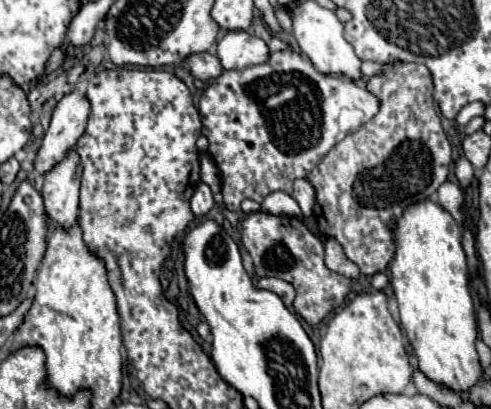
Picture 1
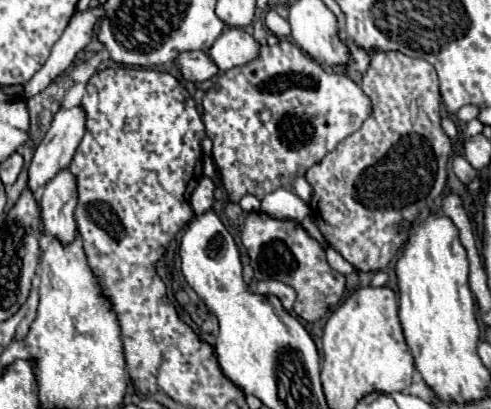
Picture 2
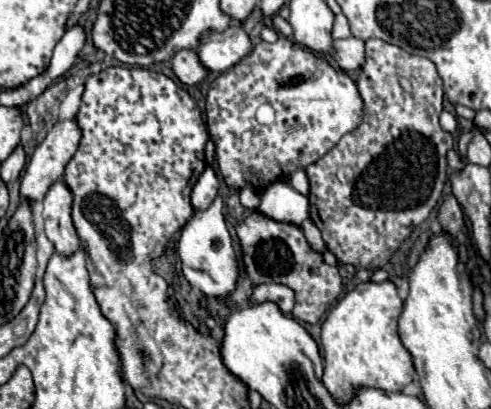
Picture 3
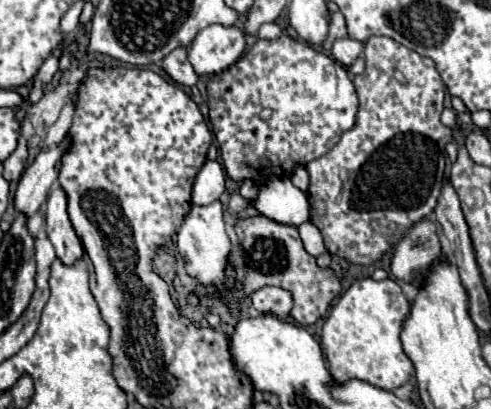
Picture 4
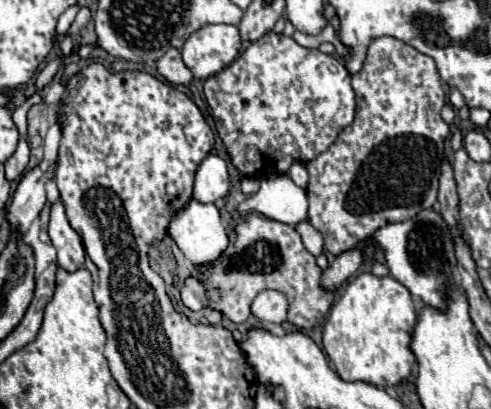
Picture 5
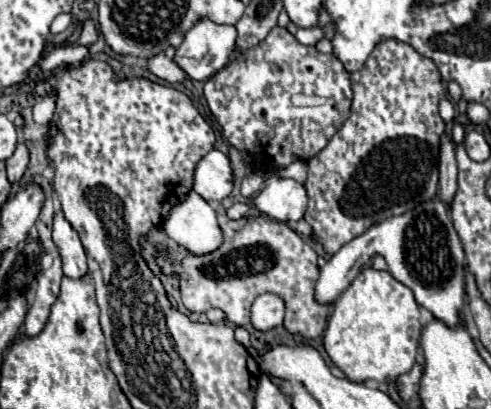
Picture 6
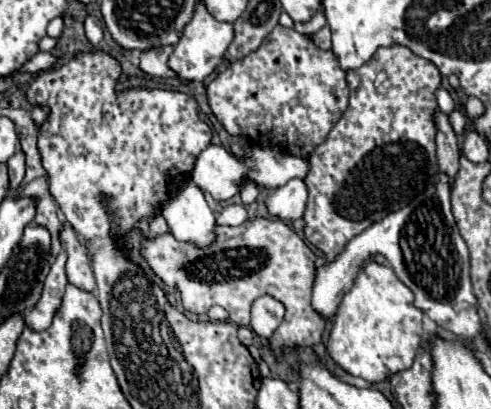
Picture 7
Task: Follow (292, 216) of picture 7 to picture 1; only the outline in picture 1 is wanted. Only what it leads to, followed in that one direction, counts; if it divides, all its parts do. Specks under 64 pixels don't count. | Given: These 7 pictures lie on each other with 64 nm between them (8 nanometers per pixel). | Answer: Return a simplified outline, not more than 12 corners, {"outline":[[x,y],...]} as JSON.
{"outline":[[274,192],[262,202],[262,210],[274,216],[302,218],[296,200]]}

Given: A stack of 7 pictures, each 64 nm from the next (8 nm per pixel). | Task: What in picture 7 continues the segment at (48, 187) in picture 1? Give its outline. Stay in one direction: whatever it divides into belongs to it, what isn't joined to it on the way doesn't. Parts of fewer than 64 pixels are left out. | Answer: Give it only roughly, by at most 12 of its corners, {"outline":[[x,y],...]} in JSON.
{"outline":[[68,224],[58,238],[68,254],[68,282],[92,292],[96,280],[84,244]]}

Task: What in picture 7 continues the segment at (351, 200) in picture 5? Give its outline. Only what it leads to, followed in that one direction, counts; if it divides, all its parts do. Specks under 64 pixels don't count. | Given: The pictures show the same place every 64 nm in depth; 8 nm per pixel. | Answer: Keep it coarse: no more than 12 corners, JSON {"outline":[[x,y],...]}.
{"outline":[[400,44],[348,70],[308,158],[332,262],[438,172],[442,76]]}

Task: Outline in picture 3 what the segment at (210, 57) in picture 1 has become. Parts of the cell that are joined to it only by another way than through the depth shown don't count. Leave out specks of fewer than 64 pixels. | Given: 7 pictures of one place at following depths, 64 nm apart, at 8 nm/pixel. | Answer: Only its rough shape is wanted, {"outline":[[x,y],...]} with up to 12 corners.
{"outline":[[180,50],[170,60],[182,84],[208,76],[196,50]]}

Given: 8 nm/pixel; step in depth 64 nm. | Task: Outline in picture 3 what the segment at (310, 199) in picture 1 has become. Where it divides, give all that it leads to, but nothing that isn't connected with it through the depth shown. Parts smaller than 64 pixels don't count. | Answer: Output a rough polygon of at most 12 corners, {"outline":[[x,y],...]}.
{"outline":[[296,170],[290,178],[292,188],[308,196],[308,178],[304,170]]}

